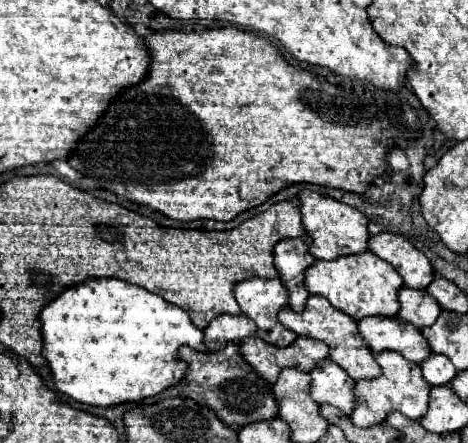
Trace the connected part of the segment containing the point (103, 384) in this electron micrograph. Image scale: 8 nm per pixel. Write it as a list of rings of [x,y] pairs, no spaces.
[[[90,279],[82,285],[76,285],[76,289],[68,289],[52,305],[42,309],[40,323],[44,337],[42,353],[50,365],[54,387],[84,405],[110,407],[120,403],[138,403],[146,397],[154,397],[186,377],[186,361],[178,357],[178,349],[182,345],[188,345],[196,351],[206,351],[202,329],[190,321],[184,309],[120,279]]]

